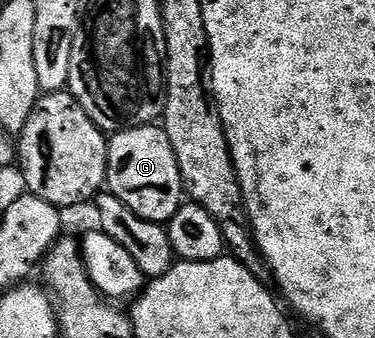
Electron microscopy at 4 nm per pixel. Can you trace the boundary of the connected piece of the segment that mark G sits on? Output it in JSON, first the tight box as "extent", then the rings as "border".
{"extent":[106,126,186,225],"border":[[[163,126],[131,127],[111,136],[106,187],[146,221],[167,225],[176,216],[186,202],[186,188],[170,137]]]}

